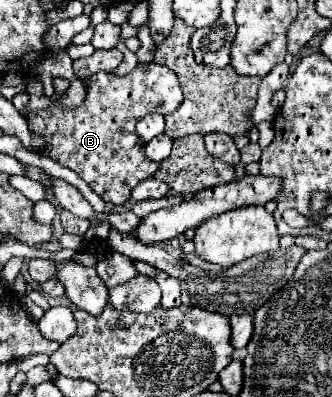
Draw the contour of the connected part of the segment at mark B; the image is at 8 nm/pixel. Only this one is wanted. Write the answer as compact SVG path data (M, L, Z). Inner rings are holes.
M154 62L136 64L136 68L126 76L98 72L98 74L92 74L90 78L86 78L82 82L86 82L86 100L80 106L62 106L62 104L54 102L46 110L38 110L38 112L28 114L28 126L36 136L40 136L44 140L44 148L40 148L42 156L52 158L54 162L74 170L104 202L124 204L124 200L128 200L128 192L140 180L150 178L158 168L156 162L146 162L144 148L138 146L140 140L134 132L134 126L146 114L174 112L182 104L180 84L168 68L158 66Z

